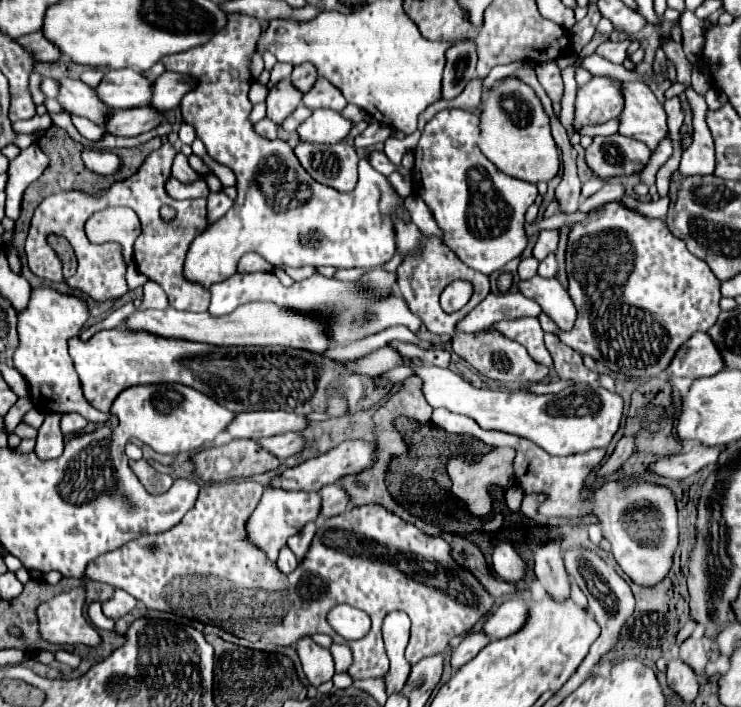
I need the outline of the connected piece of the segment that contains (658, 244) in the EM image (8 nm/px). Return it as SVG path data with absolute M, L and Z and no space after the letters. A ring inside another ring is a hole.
M619 199L589 211L585 221L571 227L565 251L565 267L568 293L578 312L575 327L568 332L559 331L555 321L541 313L539 321L543 331L557 333L560 341L571 349L593 357L615 373L629 377L649 379L661 375L675 357L677 347L681 347L693 333L709 331L721 311L721 281L713 275L709 265L689 253L685 243L667 229L663 219L649 219L623 205Z

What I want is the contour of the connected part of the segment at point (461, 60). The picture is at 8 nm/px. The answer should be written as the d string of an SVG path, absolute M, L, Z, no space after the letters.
M469 39L453 41L453 47L447 51L447 65L443 73L443 99L453 99L465 89L465 85L475 77L475 65L475 43Z

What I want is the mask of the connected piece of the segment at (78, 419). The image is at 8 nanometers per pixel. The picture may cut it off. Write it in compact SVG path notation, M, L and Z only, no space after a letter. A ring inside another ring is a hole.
M77 413L64 414L61 418L60 427L64 435L74 435L87 426L87 420Z

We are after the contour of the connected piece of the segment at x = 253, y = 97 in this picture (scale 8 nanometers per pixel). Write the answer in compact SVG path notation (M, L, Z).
M253 80L253 83L251 84L252 85L248 93L248 97L251 103L254 105L265 101L268 94L267 86L261 85L257 80Z

